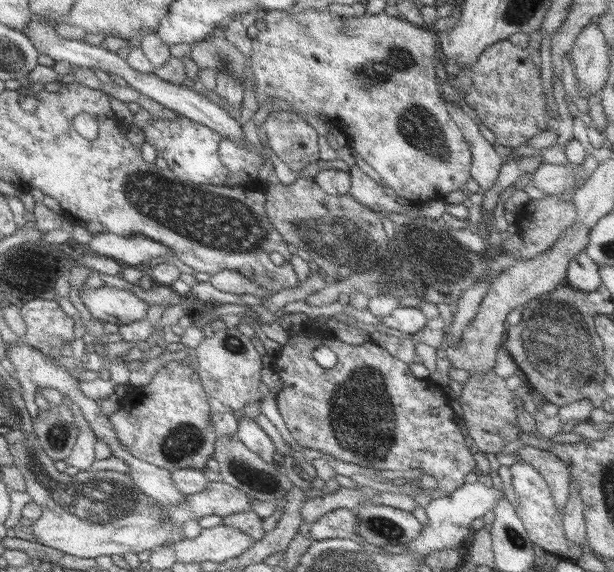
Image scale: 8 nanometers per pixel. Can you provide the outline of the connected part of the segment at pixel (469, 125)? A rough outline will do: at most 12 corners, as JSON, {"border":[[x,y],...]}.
{"border":[[445,99],[451,119],[471,149],[470,177],[481,195],[505,163],[495,145],[460,105]]}

